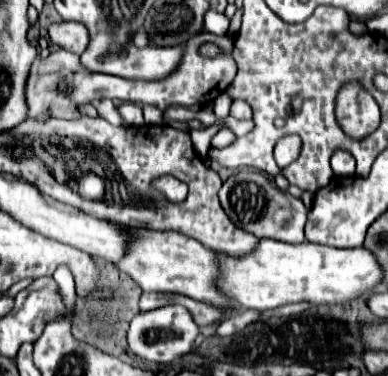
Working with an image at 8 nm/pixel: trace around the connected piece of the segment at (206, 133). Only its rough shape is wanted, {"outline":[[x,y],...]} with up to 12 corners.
{"outline":[[214,129],[192,131],[192,141],[202,159],[210,149],[210,139],[220,131]]}

